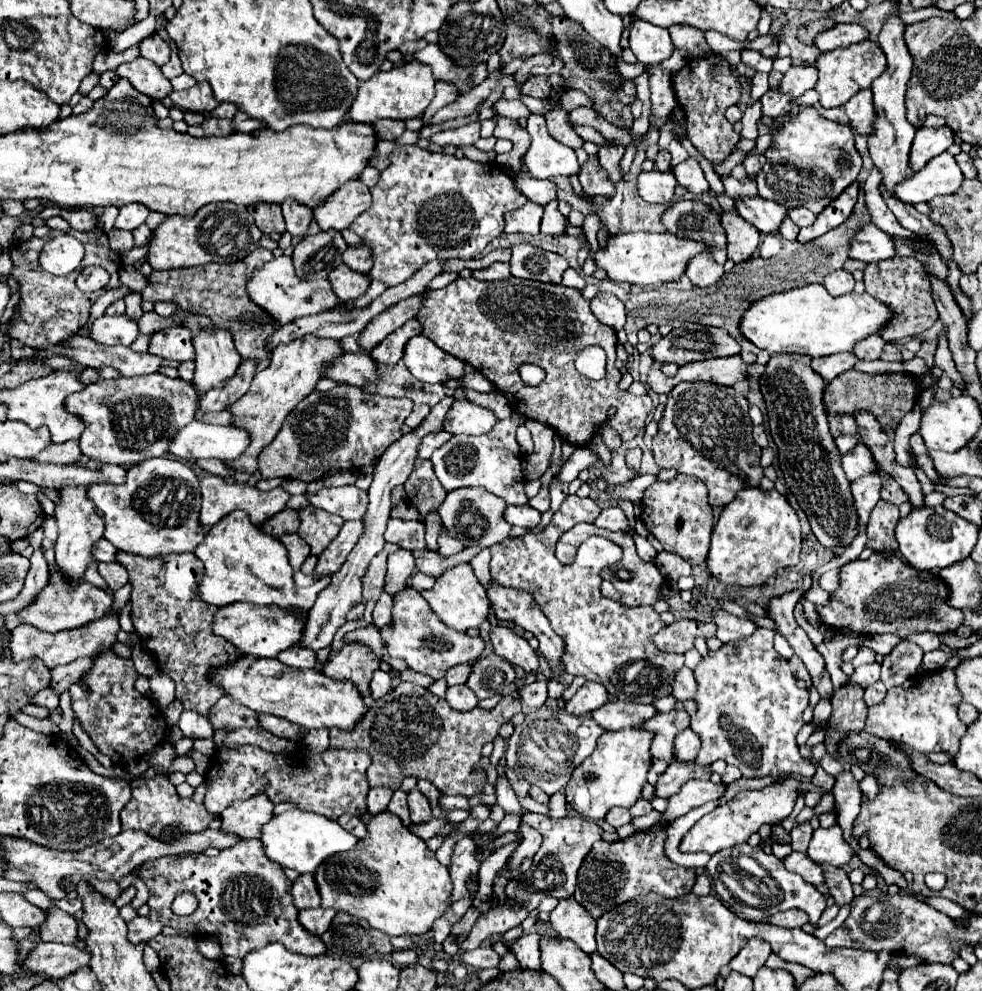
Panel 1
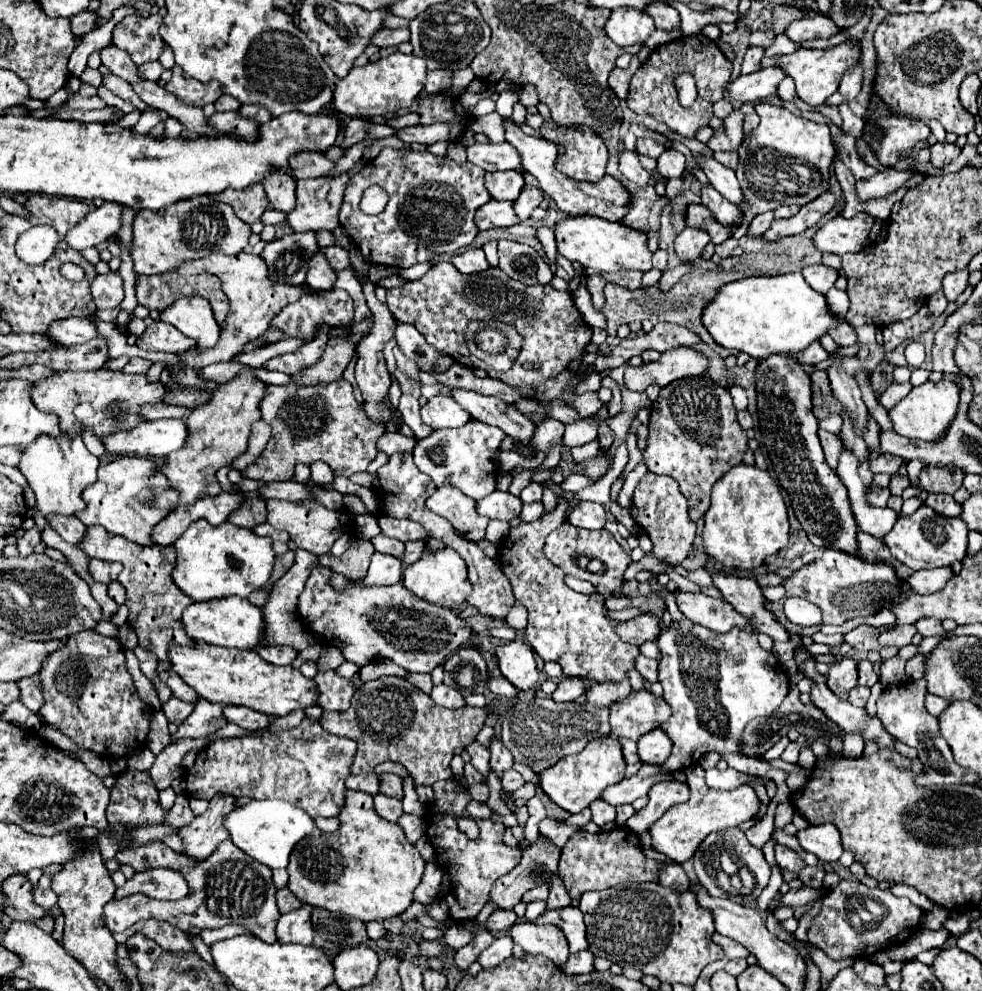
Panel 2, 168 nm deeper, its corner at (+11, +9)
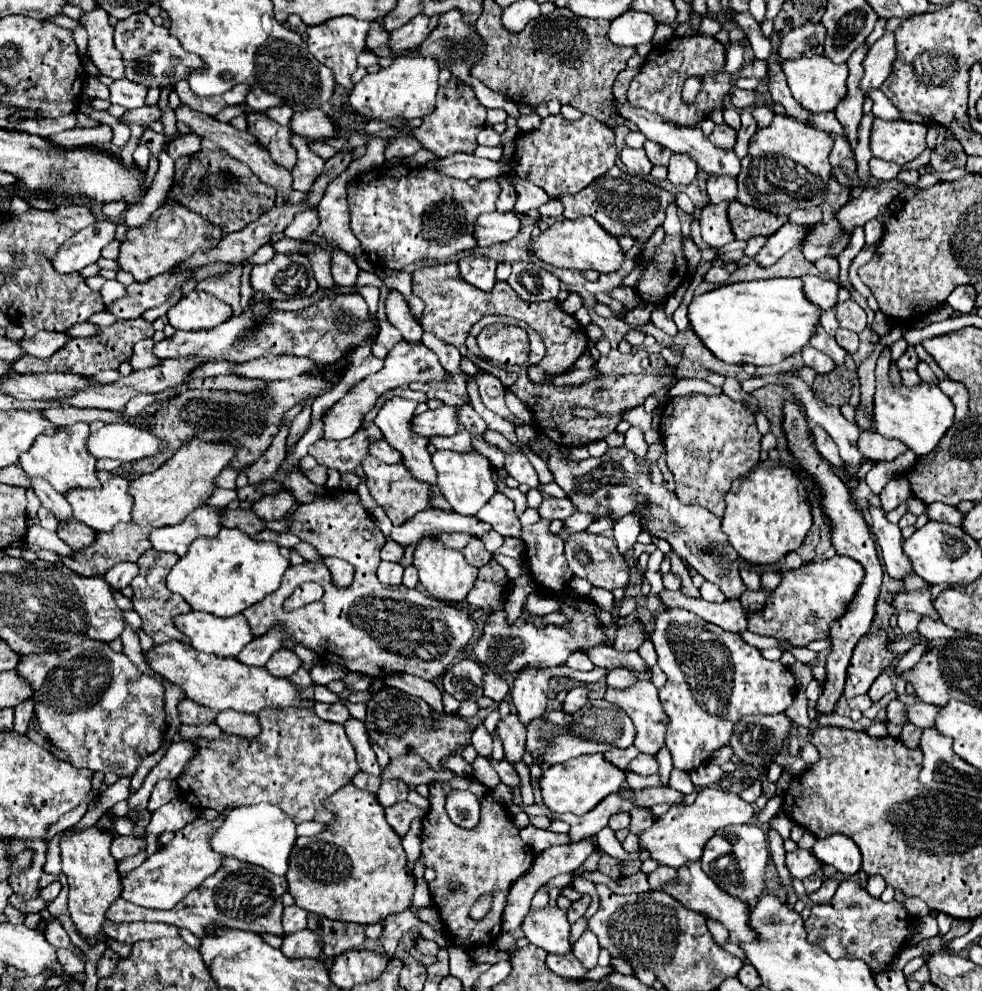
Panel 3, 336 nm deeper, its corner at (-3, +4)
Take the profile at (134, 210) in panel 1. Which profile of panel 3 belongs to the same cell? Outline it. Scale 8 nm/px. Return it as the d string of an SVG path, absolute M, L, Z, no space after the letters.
M110 220L94 222L92 226L76 232L66 240L58 254L52 258L52 266L58 274L80 272L88 264L94 264L100 258L100 250L114 240L116 224Z

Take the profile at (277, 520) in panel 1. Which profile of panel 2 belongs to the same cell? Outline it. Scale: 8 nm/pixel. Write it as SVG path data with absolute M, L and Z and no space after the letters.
M248 499L242 503L242 507L238 507L228 521L238 525L238 527L246 527L246 529L254 529L260 523L266 523L266 503L264 499Z

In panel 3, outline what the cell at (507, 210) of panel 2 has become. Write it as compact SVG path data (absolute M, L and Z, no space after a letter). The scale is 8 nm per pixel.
M514 212L482 214L478 216L478 224L474 224L474 238L478 240L478 246L488 248L512 240L520 232L520 226L522 224Z

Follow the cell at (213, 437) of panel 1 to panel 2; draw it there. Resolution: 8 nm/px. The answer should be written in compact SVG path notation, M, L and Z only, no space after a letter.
M160 419L140 423L132 431L120 431L102 439L106 451L118 455L142 455L164 459L172 451L184 447L188 427L182 419Z

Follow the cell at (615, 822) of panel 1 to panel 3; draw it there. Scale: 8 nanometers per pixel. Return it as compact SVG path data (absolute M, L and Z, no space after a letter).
M616 812L614 816L610 816L610 828L616 832L616 830L622 830L630 824L630 814L628 812Z

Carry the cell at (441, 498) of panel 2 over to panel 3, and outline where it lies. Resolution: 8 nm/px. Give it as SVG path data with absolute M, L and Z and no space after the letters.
M424 510L414 520L408 520L402 526L394 526L388 534L390 540L402 544L402 548L418 542L426 536L438 536L444 532L466 532L472 536L482 536L490 530L490 524L480 522L474 516L460 516L456 512L442 512L442 510Z

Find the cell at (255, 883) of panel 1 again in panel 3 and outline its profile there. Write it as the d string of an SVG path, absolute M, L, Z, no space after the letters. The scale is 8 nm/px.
M224 858L218 872L206 878L190 896L186 896L180 906L172 910L146 910L126 900L114 900L110 904L110 912L106 918L110 922L164 922L176 928L188 928L194 936L202 938L208 928L238 928L238 930L252 930L256 934L282 934L282 894L286 892L288 884L284 876L274 876L268 870L240 862L236 858Z

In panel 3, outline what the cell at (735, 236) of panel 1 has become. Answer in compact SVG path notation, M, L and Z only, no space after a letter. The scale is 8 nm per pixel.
M710 176L708 178L708 196L710 202L734 202L736 200L736 180L730 176Z

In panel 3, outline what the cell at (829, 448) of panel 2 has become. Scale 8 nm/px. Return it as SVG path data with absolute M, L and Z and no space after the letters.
M818 426L812 428L812 434L814 434L814 444L816 444L816 450L834 466L834 468L842 468L842 458L838 456L838 446L834 444L834 440Z

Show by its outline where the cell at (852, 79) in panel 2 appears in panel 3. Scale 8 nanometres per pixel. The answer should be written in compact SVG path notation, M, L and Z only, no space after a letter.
M886 32L878 42L874 42L868 50L868 56L864 60L864 78L862 78L862 90L880 88L882 82L892 72L892 62L896 58L896 40L892 32Z

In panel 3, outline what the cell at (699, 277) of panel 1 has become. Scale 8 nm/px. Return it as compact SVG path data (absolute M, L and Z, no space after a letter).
M708 204L700 212L700 226L702 226L702 238L712 248L722 248L734 240L728 216L726 216L728 204Z

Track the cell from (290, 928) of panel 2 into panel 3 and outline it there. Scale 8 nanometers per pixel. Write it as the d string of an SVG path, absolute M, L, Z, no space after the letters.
M300 930L296 934L284 936L280 950L288 958L320 958L320 936L310 930Z

